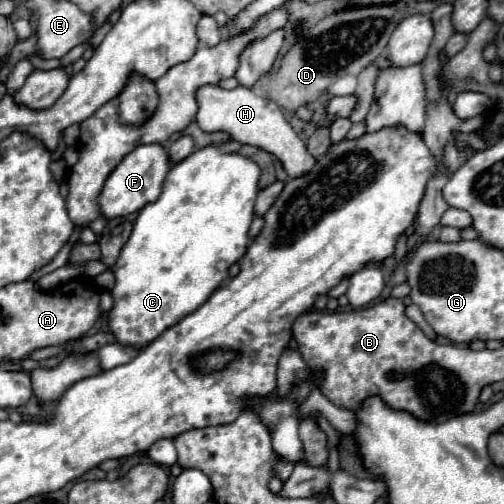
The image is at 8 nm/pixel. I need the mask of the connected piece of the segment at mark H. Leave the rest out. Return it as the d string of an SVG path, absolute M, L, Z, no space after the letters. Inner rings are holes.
M205 85L197 91L197 101L199 101L199 111L197 111L197 125L207 131L225 131L233 141L241 145L253 145L259 147L267 153L273 153L285 167L285 171L291 177L299 177L315 165L315 157L307 153L305 143L297 137L297 133L291 129L287 123L283 111L275 101L267 97L259 97L255 91L247 87L235 87L231 91L215 87L215 85Z

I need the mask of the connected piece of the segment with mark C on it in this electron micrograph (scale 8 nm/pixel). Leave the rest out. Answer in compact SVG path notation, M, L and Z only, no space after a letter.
M211 145L191 153L181 163L173 165L159 199L145 205L133 225L133 233L117 263L113 265L115 285L109 291L113 307L109 311L109 331L121 347L147 347L167 327L175 325L181 317L195 311L207 297L229 277L229 267L245 255L247 233L253 221L253 203L257 195L259 167L239 153L225 153L221 147Z

